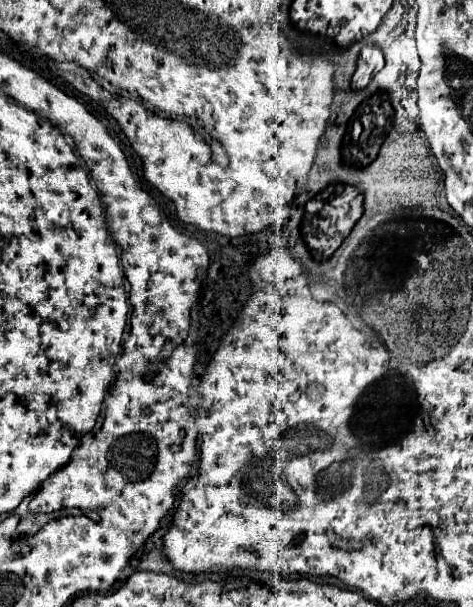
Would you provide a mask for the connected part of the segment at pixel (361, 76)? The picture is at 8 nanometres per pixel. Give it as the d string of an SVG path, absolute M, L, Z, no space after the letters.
M364 47L358 57L358 69L352 75L352 89L354 91L364 89L382 67L384 67L382 51L378 47Z

